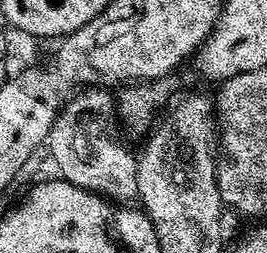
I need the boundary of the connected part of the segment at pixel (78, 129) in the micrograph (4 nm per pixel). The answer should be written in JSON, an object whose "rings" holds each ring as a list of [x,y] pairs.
{"rings":[[[100,87],[81,89],[61,108],[57,114],[55,125],[51,125],[47,140],[47,151],[57,166],[56,174],[66,179],[71,185],[79,185],[83,189],[103,195],[110,201],[122,205],[137,199],[137,155],[121,140],[119,120],[115,110],[115,95],[112,90]]]}

